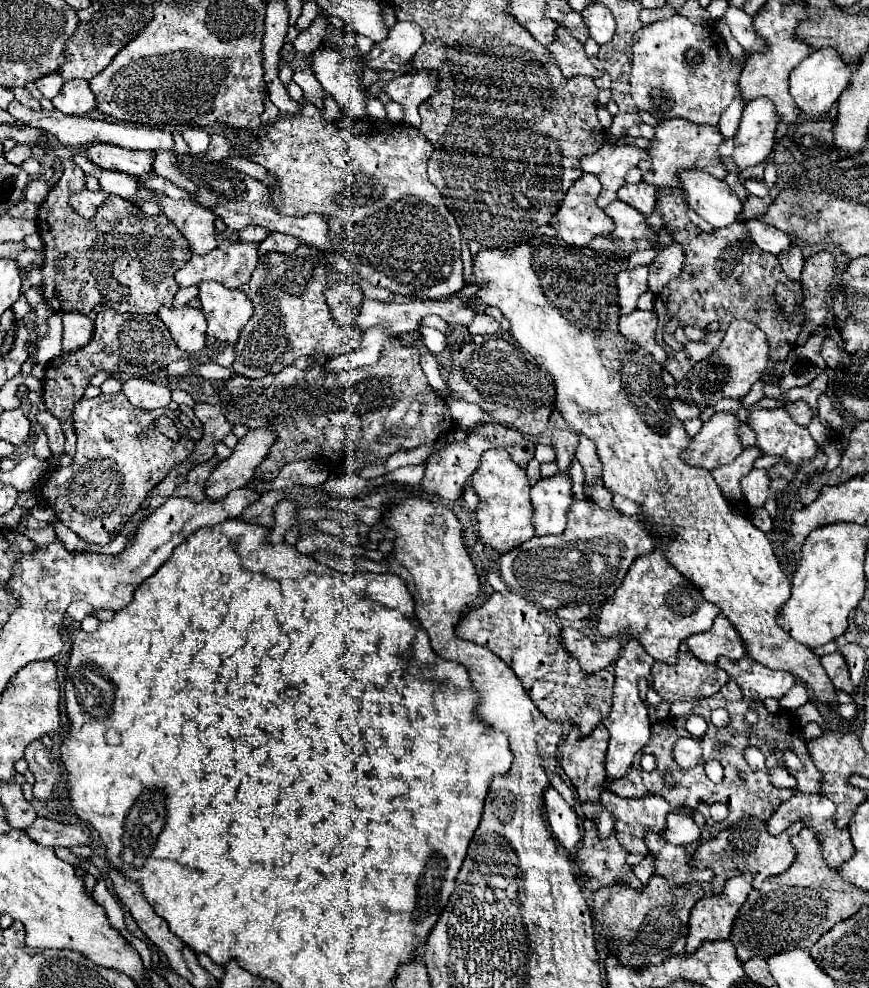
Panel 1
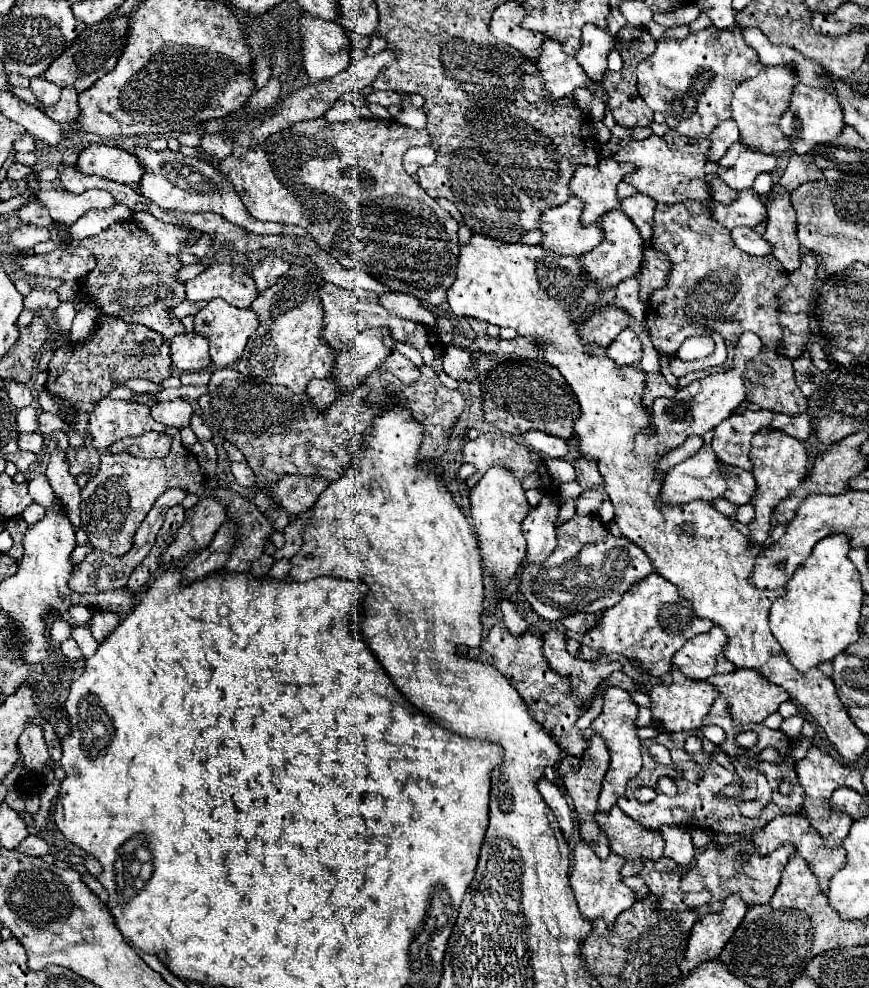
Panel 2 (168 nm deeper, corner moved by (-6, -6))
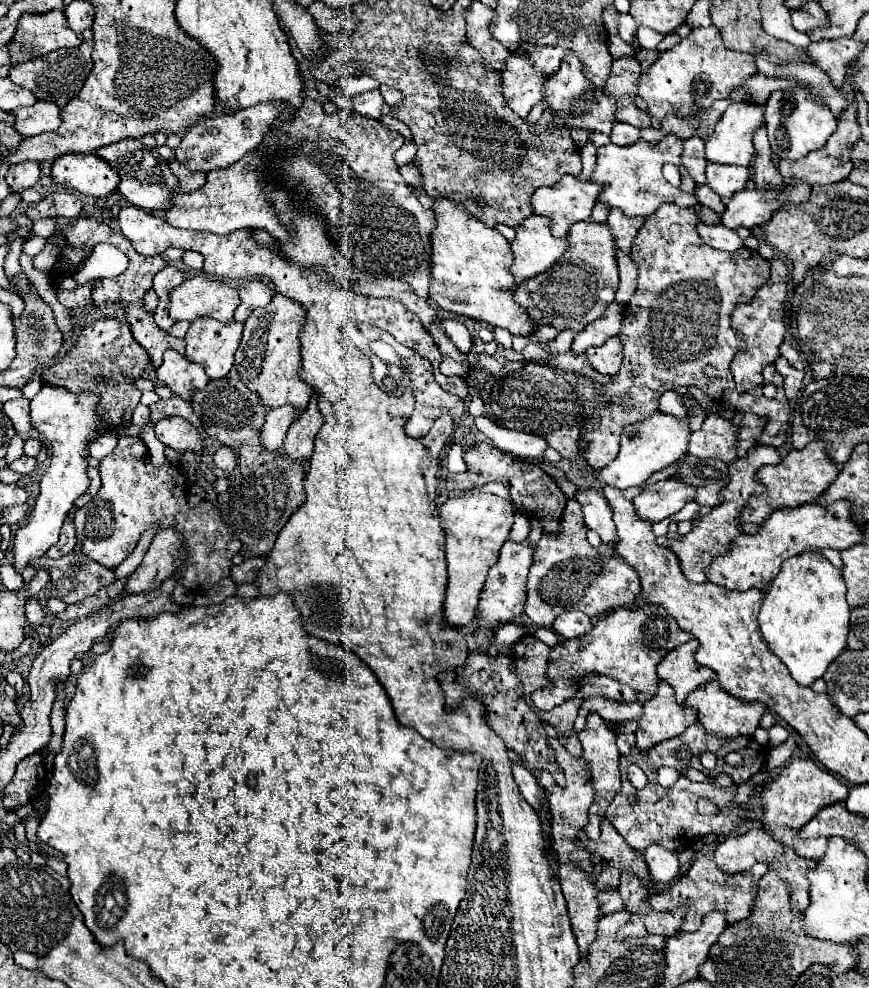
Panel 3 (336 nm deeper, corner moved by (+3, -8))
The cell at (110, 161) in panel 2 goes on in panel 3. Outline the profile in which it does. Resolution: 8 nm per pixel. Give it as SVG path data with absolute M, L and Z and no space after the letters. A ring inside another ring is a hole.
M64 154L54 160L52 180L86 196L108 196L118 186L118 174L96 154Z

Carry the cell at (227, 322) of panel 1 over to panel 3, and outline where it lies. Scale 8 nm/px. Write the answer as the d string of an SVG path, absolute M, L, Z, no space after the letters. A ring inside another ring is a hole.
M198 318L198 322L190 324L186 334L186 358L200 364L208 378L224 378L232 368L240 336L240 322L222 324L212 318Z

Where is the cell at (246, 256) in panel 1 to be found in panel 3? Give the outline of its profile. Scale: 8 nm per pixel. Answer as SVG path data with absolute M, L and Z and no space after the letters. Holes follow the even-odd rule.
M194 276L182 282L170 294L170 318L174 322L186 320L194 322L196 318L214 318L222 324L232 322L234 310L240 304L238 290L232 286L210 280L206 276Z

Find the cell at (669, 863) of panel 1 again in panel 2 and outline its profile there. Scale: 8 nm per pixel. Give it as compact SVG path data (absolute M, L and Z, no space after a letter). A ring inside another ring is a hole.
M667 856L659 860L643 860L641 876L645 878L649 892L661 898L661 908L667 910L697 910L711 900L709 892L679 892L681 886L681 866Z

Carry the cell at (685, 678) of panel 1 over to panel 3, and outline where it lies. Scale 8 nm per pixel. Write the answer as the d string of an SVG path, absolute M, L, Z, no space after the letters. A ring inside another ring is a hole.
M660 682L658 692L644 702L644 714L638 720L636 748L646 752L658 742L680 736L690 724L696 722L694 710L676 704L670 684Z

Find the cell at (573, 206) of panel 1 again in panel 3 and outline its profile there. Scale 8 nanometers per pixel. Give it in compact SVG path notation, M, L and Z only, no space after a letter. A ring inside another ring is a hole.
M528 216L518 228L516 238L510 242L510 250L514 262L510 266L510 274L514 282L522 282L530 276L544 272L552 266L566 250L568 242L554 238L550 234L550 218Z

